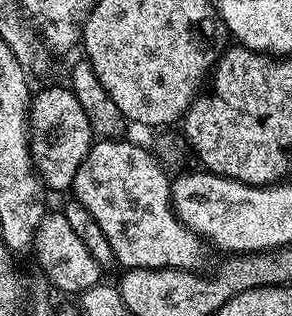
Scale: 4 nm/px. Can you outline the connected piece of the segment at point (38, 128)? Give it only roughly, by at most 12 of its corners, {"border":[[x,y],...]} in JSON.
{"border":[[52,85],[30,101],[32,162],[71,190],[94,144],[82,103]]}

